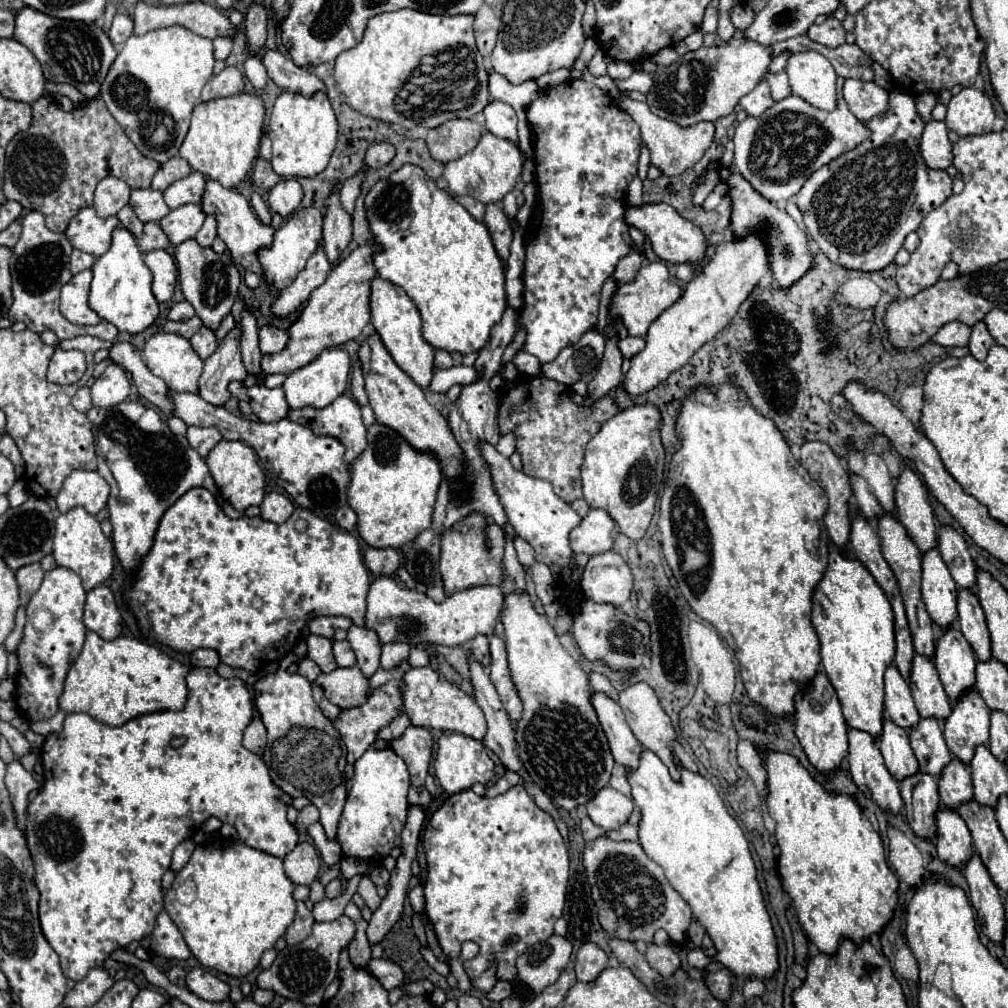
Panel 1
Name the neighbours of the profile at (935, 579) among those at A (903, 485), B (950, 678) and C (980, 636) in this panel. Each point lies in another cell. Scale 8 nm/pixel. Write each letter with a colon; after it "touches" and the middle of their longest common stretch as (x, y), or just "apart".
A: touches (929, 549)
B: touches (947, 626)
C: touches (956, 605)

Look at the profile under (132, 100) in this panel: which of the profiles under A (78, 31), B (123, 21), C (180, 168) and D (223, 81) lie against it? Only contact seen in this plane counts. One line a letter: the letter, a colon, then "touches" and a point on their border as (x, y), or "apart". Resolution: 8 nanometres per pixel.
A: touches (107, 71)
B: touches (125, 41)
C: touches (169, 158)
D: touches (203, 87)

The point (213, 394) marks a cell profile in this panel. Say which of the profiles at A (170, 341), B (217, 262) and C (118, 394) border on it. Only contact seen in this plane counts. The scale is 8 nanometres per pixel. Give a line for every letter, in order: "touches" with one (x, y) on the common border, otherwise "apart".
A: touches (200, 376)
B: touches (231, 305)
C: apart

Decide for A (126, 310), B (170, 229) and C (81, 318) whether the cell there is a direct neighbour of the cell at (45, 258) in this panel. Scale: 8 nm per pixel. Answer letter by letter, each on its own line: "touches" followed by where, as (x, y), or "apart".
A: touches (113, 324)
B: apart
C: touches (63, 314)

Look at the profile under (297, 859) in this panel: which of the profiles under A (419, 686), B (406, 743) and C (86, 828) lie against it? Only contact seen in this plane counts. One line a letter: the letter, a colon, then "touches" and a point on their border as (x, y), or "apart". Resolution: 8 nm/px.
A: apart
B: apart
C: touches (293, 848)

